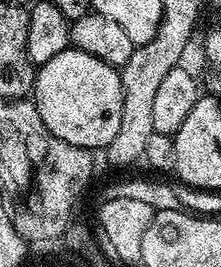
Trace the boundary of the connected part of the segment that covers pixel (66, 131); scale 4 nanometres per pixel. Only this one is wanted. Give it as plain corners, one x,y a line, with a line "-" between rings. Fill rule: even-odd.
69,46
62,50
62,54
54,54
50,62
39,65
34,85
34,103
38,114
42,114
42,122
46,122
46,130
62,138
62,142
89,150
107,149
108,144
114,142
114,134
118,134
118,125
122,122
122,82
119,71
102,62
102,58
94,58
94,54
86,54

